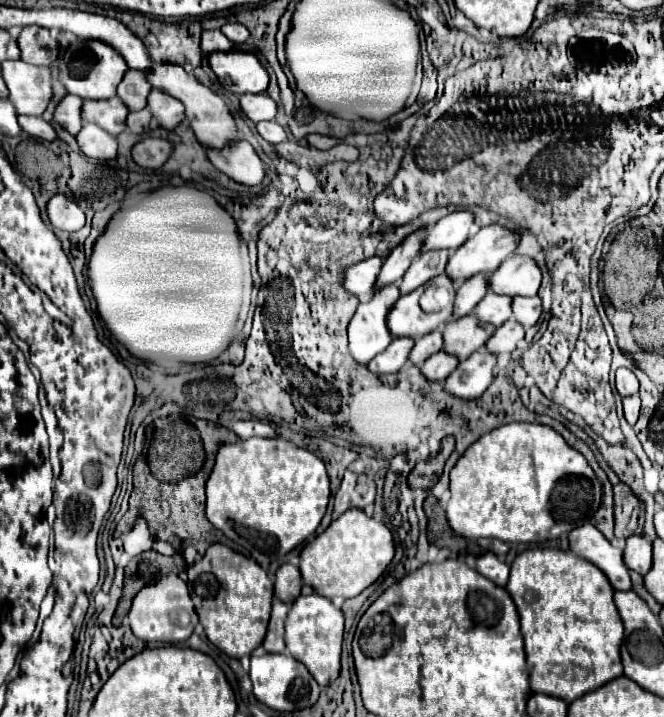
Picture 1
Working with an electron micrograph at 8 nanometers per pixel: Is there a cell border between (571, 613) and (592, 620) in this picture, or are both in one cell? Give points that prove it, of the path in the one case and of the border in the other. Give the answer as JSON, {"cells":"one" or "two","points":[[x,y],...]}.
{"cells":"one","points":[[576,608]]}

